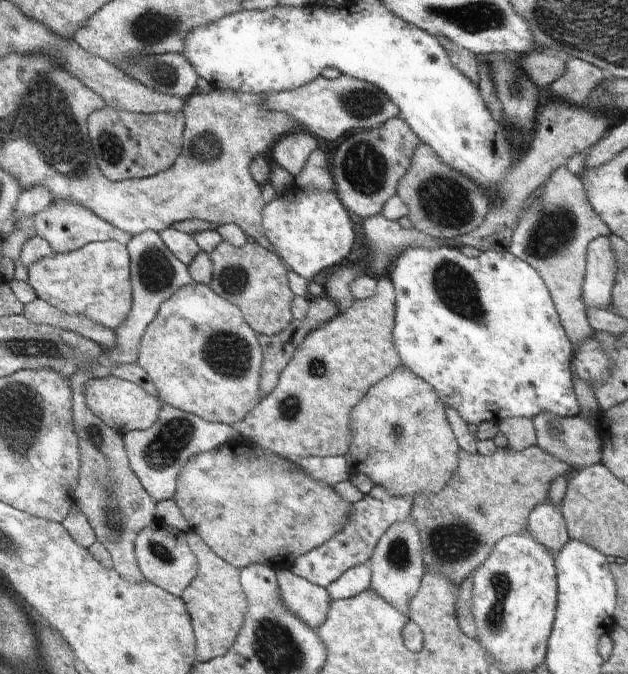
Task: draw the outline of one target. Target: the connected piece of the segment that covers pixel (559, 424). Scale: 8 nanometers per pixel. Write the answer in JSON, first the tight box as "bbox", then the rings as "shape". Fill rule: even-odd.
{"bbox":[531,412,602,468],"shape":[[[540,412],[531,419],[537,438],[538,448],[554,458],[578,468],[592,466],[600,463],[602,453],[602,440],[596,427],[590,426],[586,419],[580,415],[572,418],[564,418],[552,414],[552,412]]]}

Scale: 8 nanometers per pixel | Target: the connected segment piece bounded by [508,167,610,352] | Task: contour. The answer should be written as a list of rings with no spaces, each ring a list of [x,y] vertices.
[[[559,167],[552,172],[552,176],[544,182],[542,193],[522,214],[510,236],[508,251],[530,264],[546,284],[573,352],[593,335],[582,302],[582,284],[586,273],[588,244],[600,236],[610,236],[610,230],[590,206],[582,182],[567,167]]]

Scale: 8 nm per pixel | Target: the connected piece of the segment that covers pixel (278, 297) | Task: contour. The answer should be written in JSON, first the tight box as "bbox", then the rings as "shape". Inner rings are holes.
{"bbox":[209,240,296,336],"shape":[[[223,240],[209,256],[213,265],[210,288],[218,296],[228,299],[242,312],[244,321],[254,333],[274,336],[291,326],[294,320],[292,304],[296,297],[290,289],[286,277],[287,270],[276,254],[272,254],[270,250],[262,248],[257,243],[247,243],[242,248],[236,248]]]}

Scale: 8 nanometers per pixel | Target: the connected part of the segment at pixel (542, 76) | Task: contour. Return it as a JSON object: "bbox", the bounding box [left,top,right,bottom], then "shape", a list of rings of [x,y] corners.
{"bbox":[520,52,566,90],"shape":[[[533,52],[520,58],[520,68],[528,74],[528,78],[532,78],[538,89],[544,90],[566,74],[566,60],[554,53]]]}

